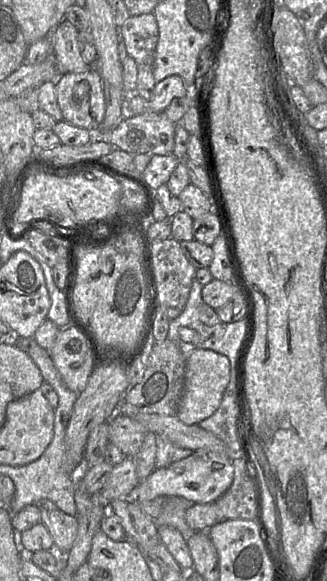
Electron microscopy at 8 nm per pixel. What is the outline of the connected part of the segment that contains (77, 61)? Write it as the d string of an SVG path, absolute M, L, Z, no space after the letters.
M62 20L51 35L51 48L56 57L60 74L81 73L90 69L81 56L79 30L69 21Z

